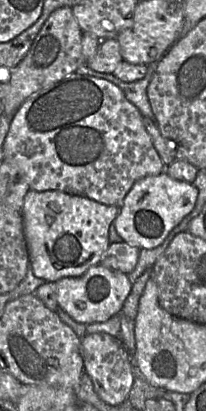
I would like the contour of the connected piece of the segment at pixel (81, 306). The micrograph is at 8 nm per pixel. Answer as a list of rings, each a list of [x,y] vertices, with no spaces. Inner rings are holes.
[[[101,264],[91,266],[79,276],[64,277],[55,283],[58,306],[76,322],[84,324],[104,322],[113,315],[119,314],[132,287],[127,274],[114,271]]]

